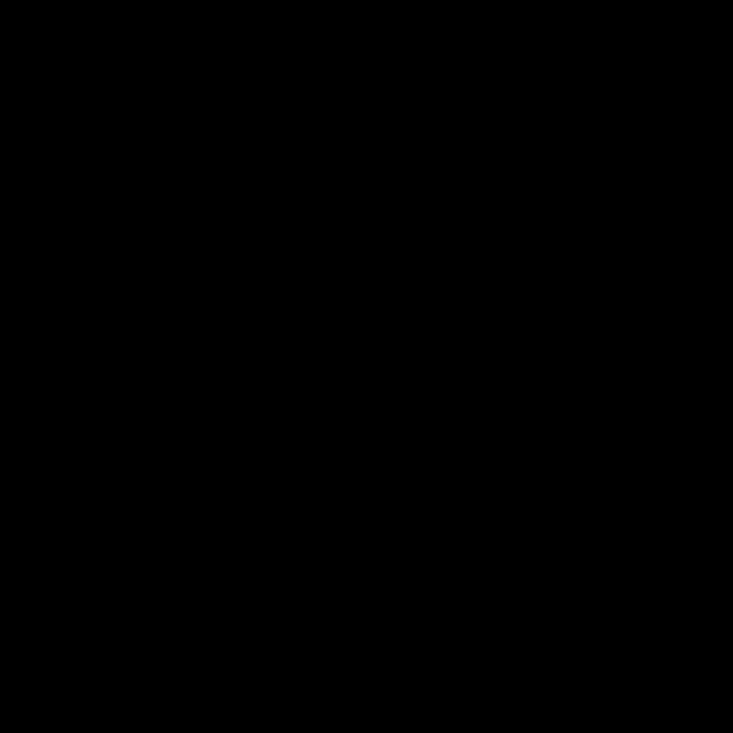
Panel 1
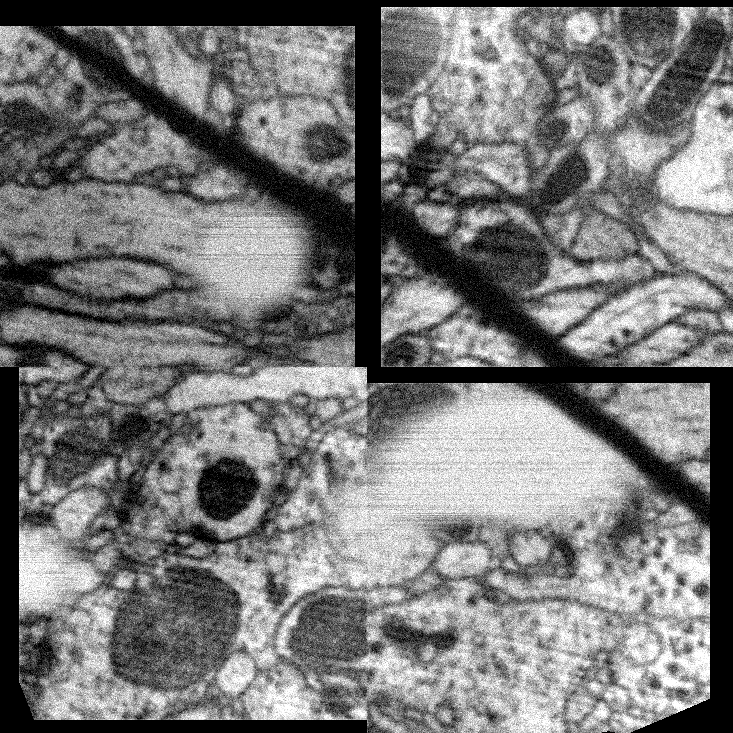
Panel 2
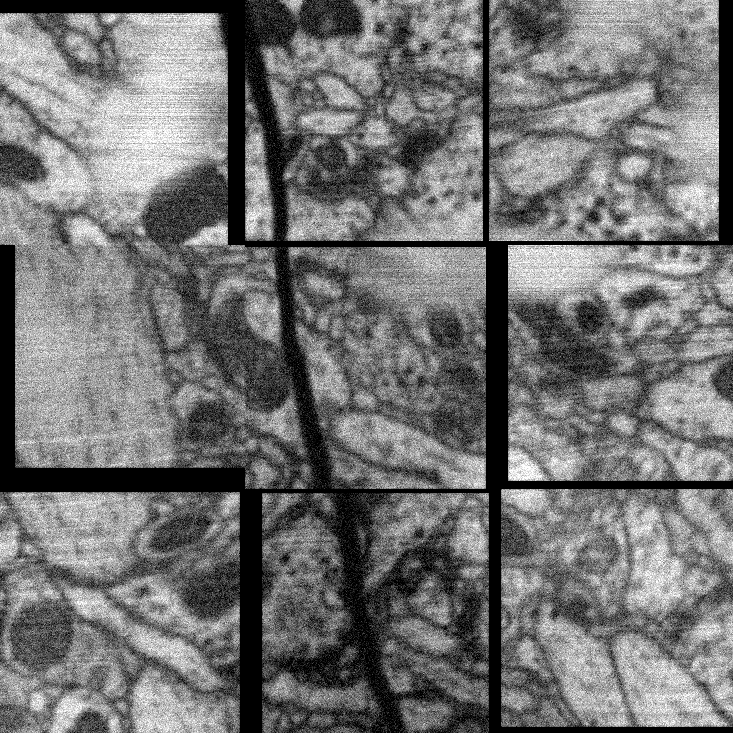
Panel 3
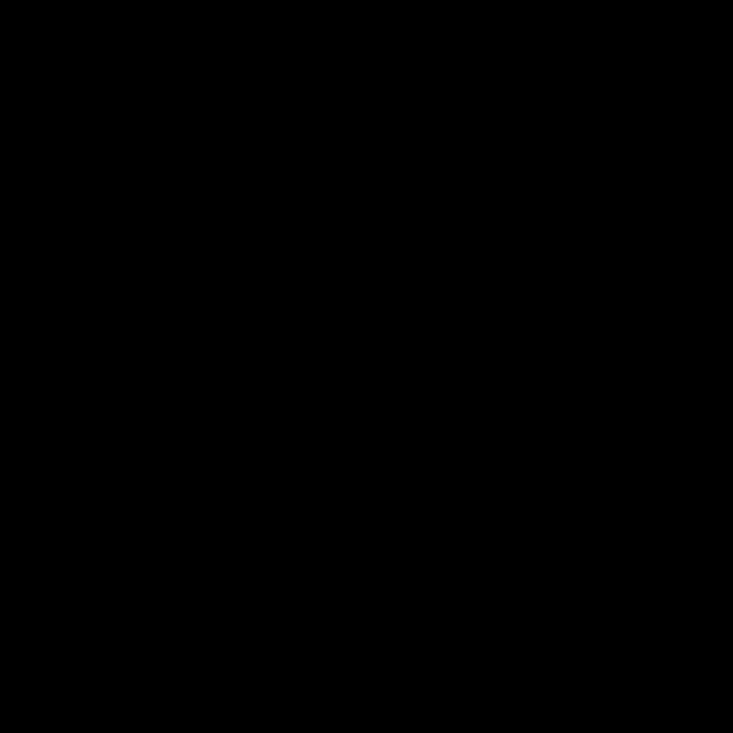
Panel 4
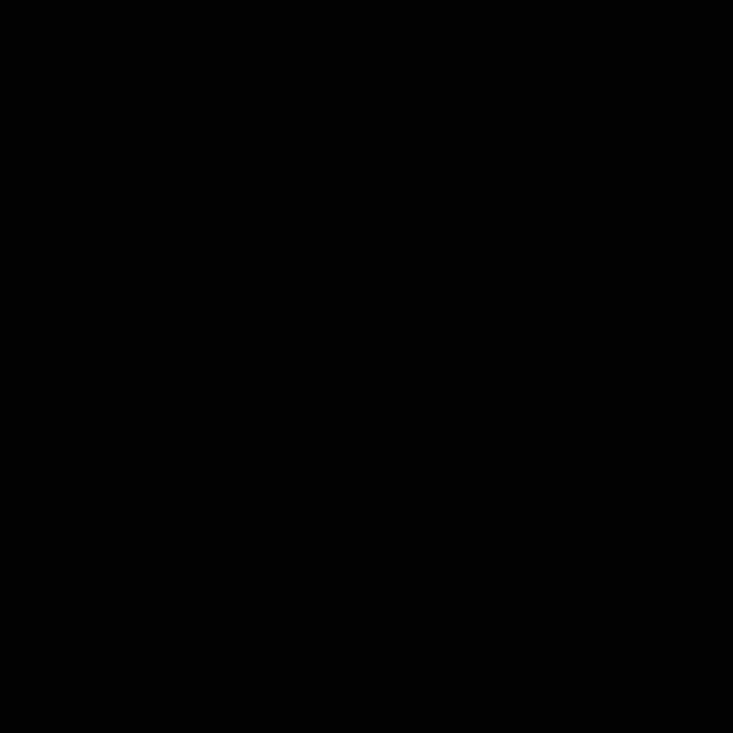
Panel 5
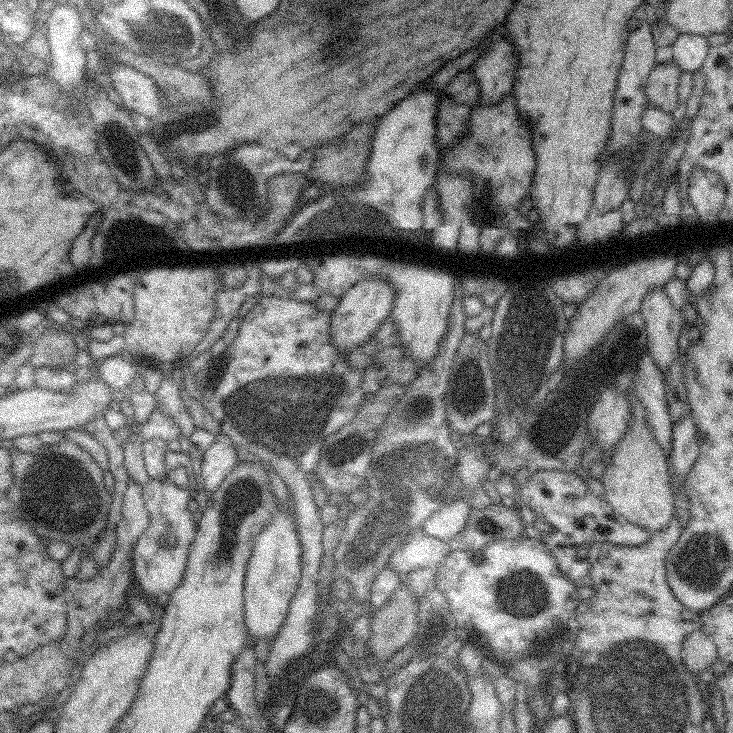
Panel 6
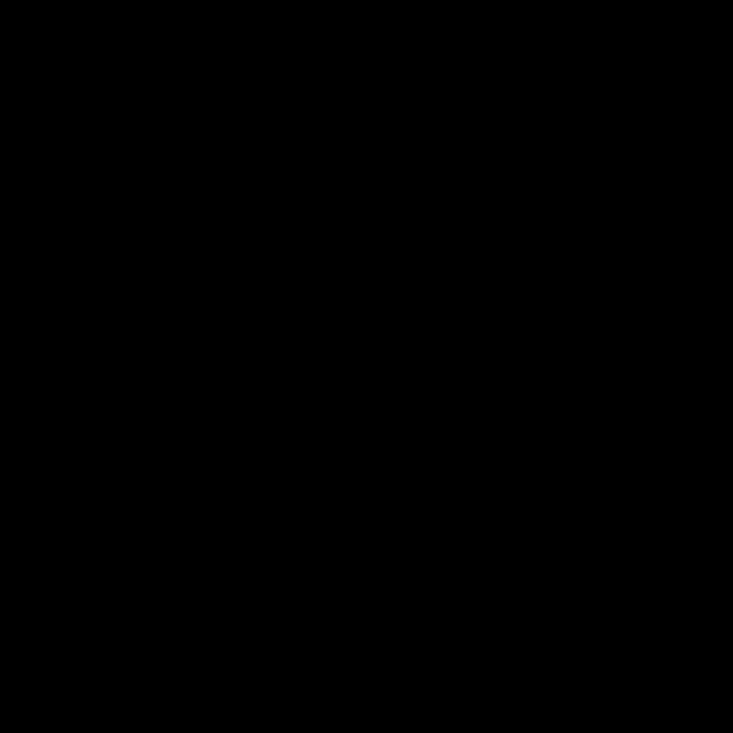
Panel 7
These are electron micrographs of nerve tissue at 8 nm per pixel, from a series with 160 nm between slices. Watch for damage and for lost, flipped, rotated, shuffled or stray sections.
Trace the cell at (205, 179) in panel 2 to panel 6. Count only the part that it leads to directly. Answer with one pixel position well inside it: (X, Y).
(218, 460)

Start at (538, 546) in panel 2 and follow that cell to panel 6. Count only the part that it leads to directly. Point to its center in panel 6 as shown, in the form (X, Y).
(624, 288)

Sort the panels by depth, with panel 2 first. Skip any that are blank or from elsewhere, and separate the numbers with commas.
2, 6, 3

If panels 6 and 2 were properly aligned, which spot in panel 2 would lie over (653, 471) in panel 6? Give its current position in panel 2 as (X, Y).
(373, 577)

